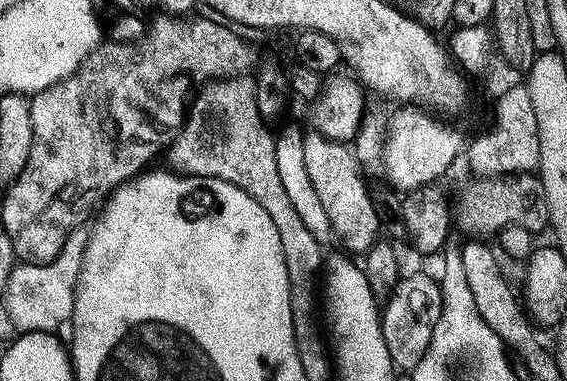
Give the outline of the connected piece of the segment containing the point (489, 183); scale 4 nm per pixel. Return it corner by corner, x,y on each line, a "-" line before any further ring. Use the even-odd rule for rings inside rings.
508,174
490,178
471,178
458,191
458,204
452,207
452,219
466,237
497,236
506,227
519,227
531,233
550,227
550,210
537,174

